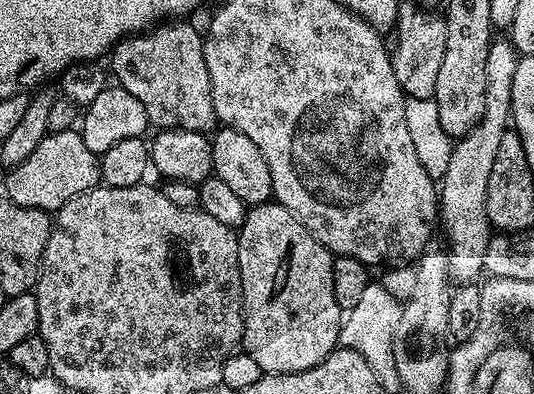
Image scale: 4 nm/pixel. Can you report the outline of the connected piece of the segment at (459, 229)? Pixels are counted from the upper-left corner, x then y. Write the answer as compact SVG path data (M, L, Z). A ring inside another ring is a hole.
M494 40L489 43L483 116L469 134L456 139L447 172L439 180L439 226L445 229L445 238L449 241L449 276L457 284L477 282L485 268L487 244L491 237L487 216L487 179L491 176L499 140L503 140L511 126L511 82L515 80L518 57L512 41Z

